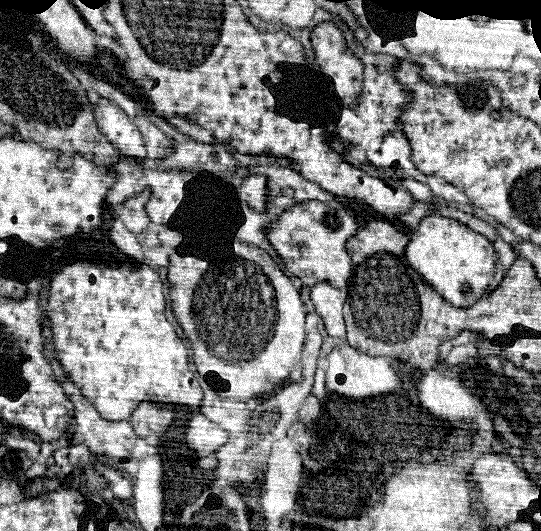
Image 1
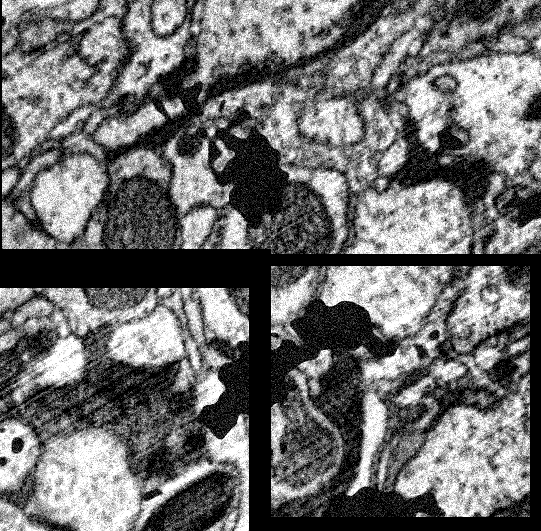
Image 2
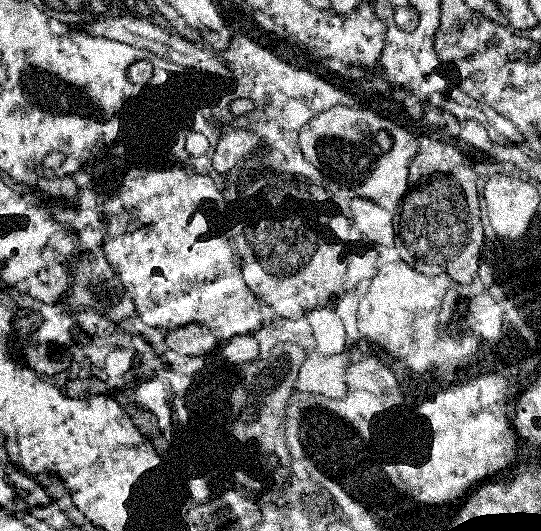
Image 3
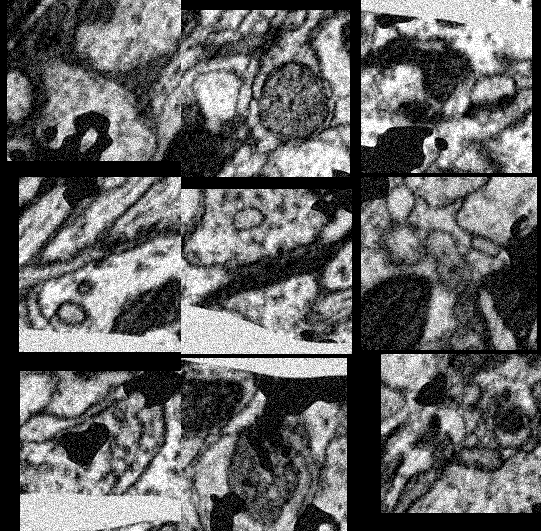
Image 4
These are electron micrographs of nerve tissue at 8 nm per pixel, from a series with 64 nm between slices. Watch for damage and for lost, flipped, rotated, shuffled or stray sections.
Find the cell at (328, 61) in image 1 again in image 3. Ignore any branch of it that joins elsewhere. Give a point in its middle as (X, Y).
(407, 19)

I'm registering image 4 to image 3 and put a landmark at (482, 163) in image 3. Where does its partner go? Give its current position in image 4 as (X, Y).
(250, 48)

